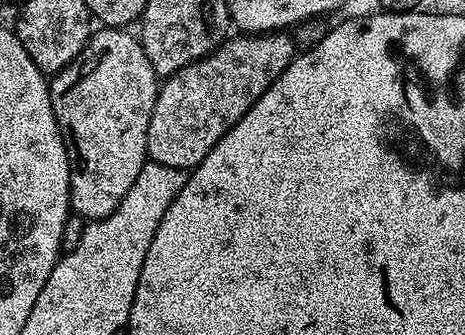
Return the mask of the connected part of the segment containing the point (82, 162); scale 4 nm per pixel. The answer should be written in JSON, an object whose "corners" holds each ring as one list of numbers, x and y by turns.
{"corners":[[100,28,89,37,82,52,66,68,51,75,48,91,64,137,66,156,70,160,70,210,81,214,84,220,110,216,114,208,130,192,130,184,138,180,148,158,148,129,154,112,158,79,139,37,124,28]]}

